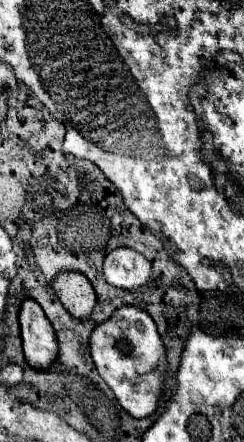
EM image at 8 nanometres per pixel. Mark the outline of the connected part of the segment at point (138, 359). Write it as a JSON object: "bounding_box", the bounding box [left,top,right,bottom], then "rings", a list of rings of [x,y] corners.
{"bounding_box":[90,306,166,418],"rings":[[[132,306],[116,310],[110,320],[94,328],[90,336],[90,354],[98,374],[132,418],[146,418],[156,412],[166,384],[166,350],[154,320],[146,312]]]}

